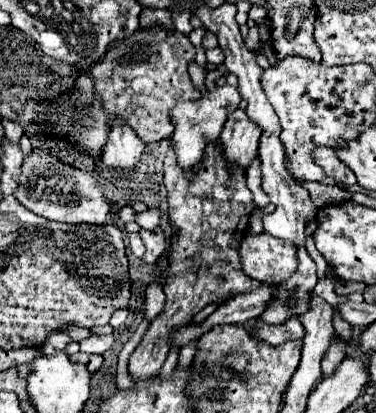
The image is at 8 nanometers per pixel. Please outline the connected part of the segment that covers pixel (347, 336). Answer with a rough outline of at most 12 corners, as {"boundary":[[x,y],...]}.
{"boundary":[[333,305],[335,333],[351,341],[351,325],[341,319],[337,305]]}

